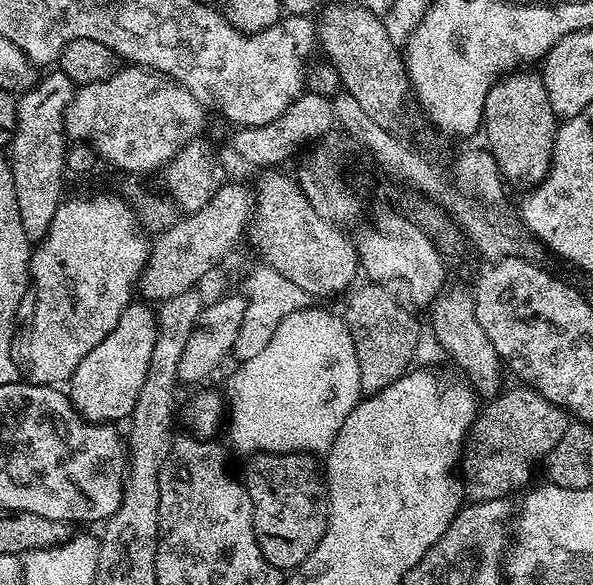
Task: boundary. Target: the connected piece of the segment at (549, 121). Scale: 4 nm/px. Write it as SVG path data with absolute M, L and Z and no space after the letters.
M521 68L510 73L489 93L485 101L483 135L489 141L487 149L497 161L500 177L506 183L532 188L548 176L553 165L553 141L557 139L559 119L551 108L544 77L527 71Z

